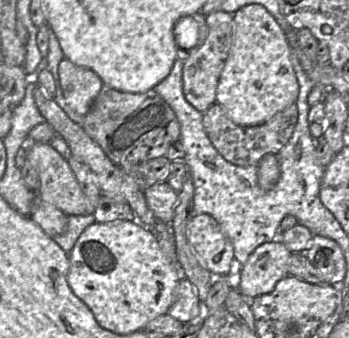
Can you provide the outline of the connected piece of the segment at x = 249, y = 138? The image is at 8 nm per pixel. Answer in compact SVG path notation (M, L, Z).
M217 102L203 114L204 130L216 150L230 163L240 166L258 166L267 154L278 154L288 143L298 121L297 104L293 103L276 113L263 124L256 126L240 126L235 124Z

